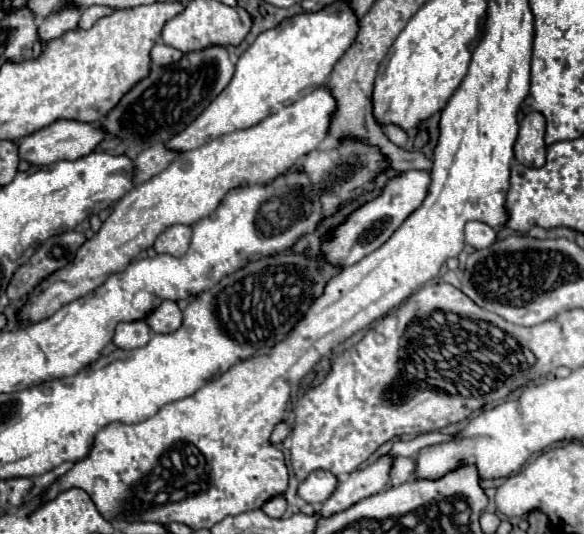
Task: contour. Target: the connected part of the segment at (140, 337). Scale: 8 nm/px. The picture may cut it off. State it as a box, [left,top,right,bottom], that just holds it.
[113,321,151,349]

